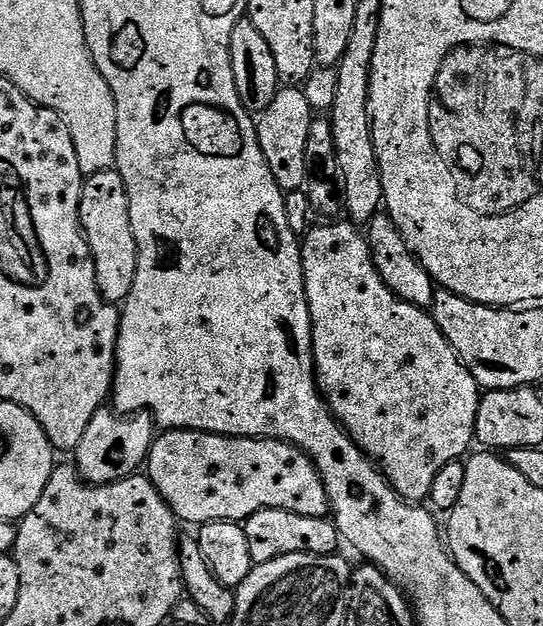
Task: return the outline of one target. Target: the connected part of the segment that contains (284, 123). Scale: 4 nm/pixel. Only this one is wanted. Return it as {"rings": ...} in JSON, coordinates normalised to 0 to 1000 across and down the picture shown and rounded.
{"rings":[[[554,141],[512,142],[506,160],[492,166],[492,173],[471,190],[473,222],[484,243],[484,256],[492,256],[492,268],[499,268],[499,281],[519,304],[552,304],[571,283],[565,268],[565,217],[573,217],[573,198],[580,179],[573,166],[565,166],[565,153]]]}

